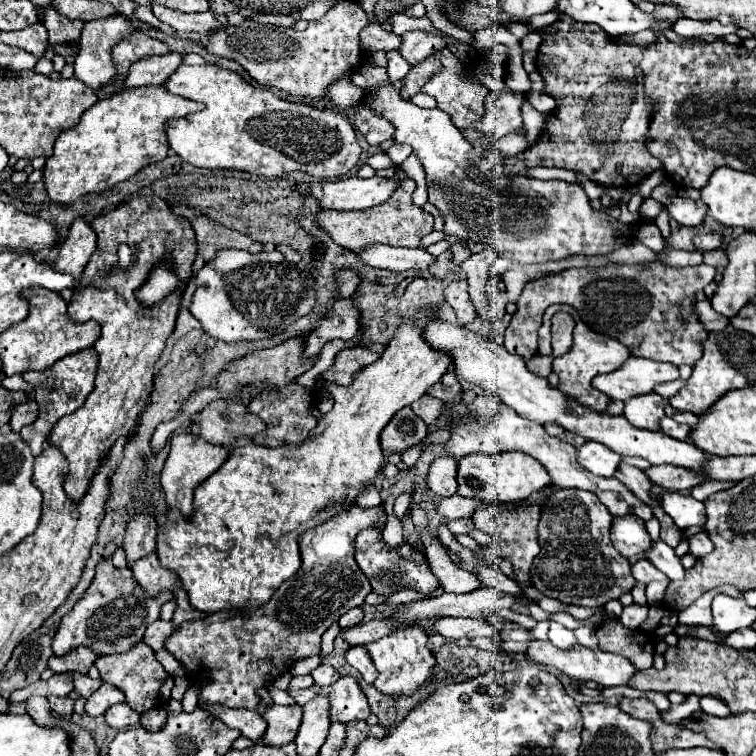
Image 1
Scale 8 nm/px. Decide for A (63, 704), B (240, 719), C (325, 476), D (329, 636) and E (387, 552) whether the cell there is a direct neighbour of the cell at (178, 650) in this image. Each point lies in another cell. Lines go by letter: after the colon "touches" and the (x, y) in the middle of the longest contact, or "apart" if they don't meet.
A: apart
B: touches (231, 707)
C: touches (300, 556)
D: touches (322, 635)
E: touches (355, 558)

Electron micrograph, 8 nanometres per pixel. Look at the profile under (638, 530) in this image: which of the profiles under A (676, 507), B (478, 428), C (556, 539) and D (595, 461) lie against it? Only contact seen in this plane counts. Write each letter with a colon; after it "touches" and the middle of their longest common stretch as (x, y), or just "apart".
A: apart
B: touches (633, 515)
C: touches (614, 545)
D: apart

